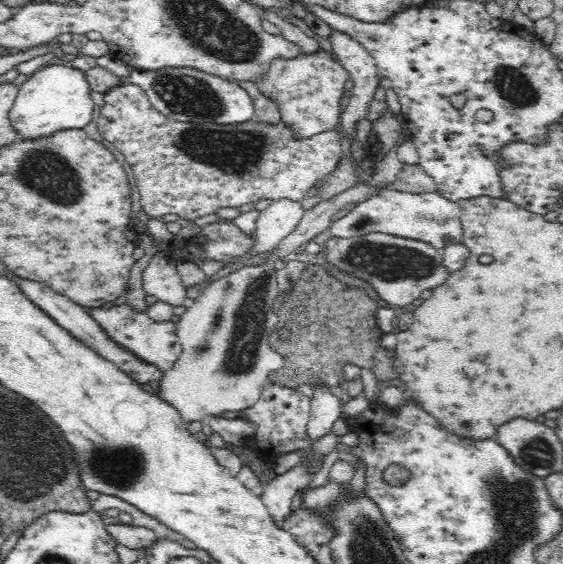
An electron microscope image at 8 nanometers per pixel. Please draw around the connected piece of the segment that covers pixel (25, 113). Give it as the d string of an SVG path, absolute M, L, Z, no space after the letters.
M54 64L44 66L32 76L20 78L15 83L15 92L10 106L6 108L6 116L11 132L28 140L54 134L56 130L82 129L91 122L94 108L95 98L83 71L67 64Z

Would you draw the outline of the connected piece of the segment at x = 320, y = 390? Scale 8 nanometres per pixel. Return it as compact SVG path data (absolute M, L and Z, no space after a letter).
M328 384L313 387L310 398L310 412L306 420L306 435L312 439L319 439L329 434L334 423L340 419L341 400L328 389Z

